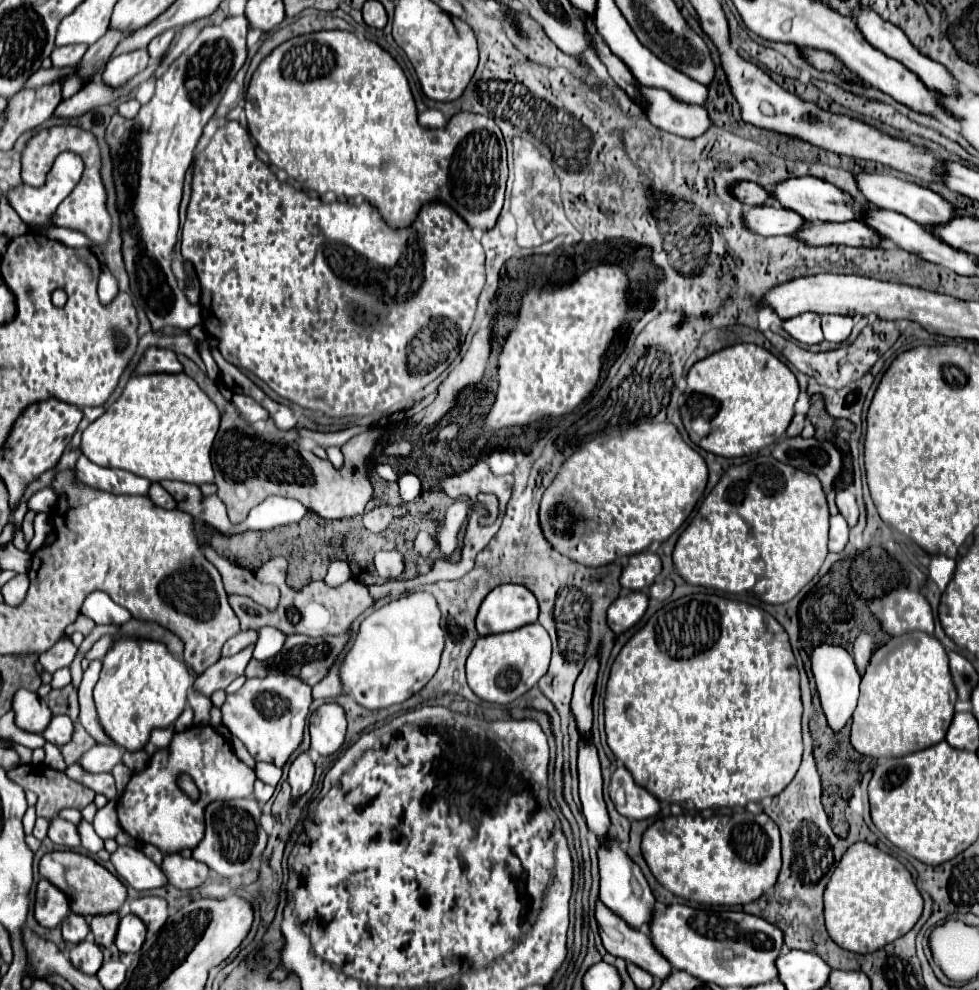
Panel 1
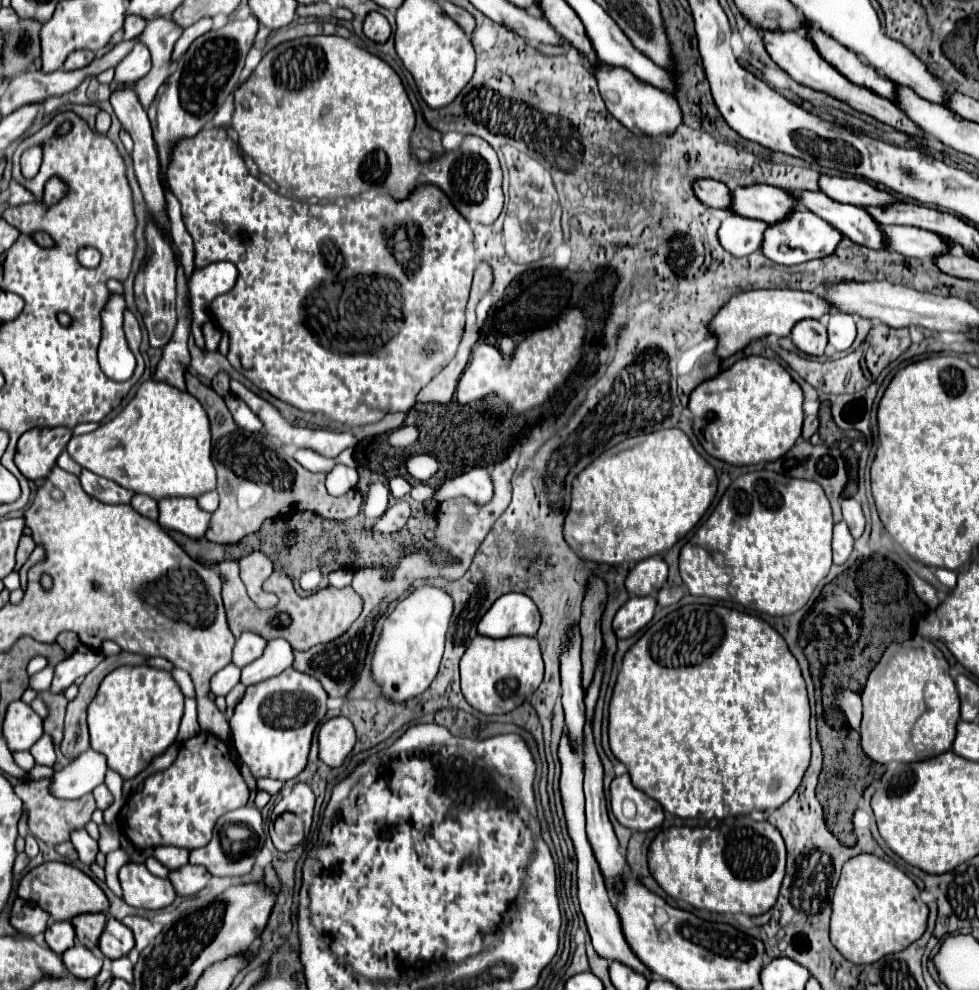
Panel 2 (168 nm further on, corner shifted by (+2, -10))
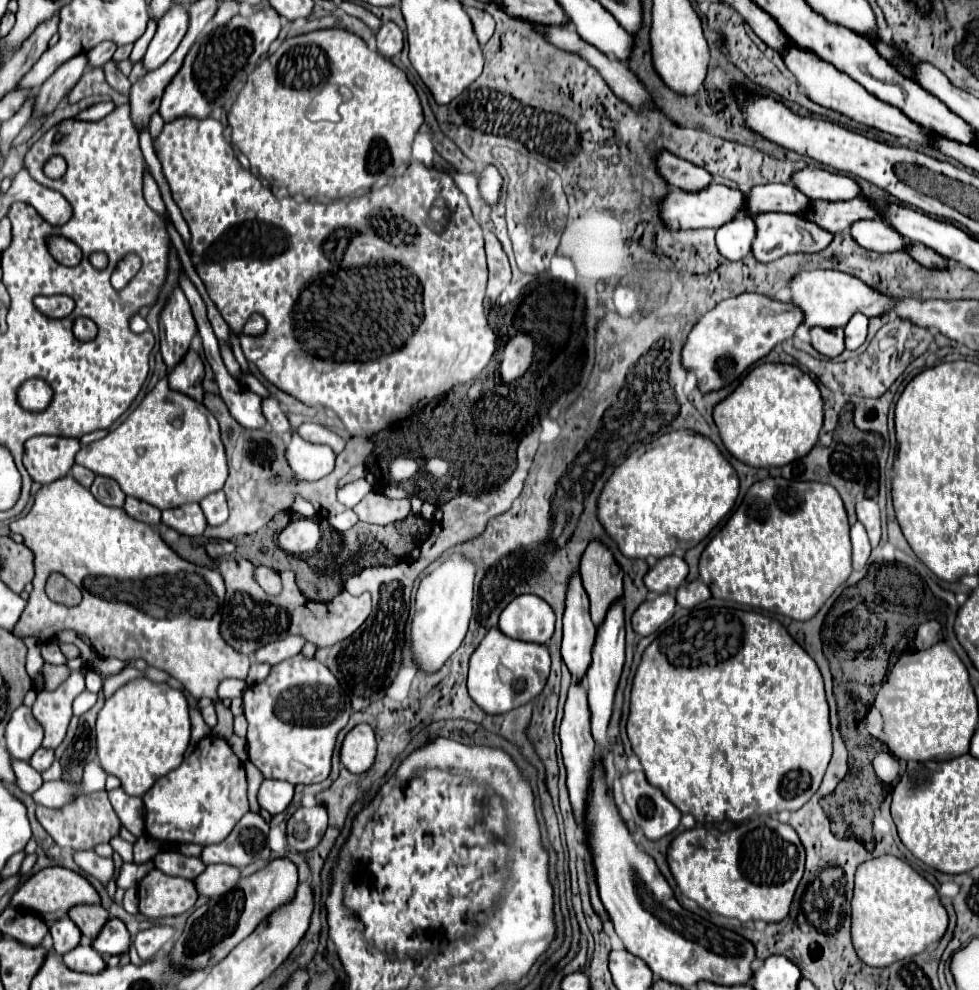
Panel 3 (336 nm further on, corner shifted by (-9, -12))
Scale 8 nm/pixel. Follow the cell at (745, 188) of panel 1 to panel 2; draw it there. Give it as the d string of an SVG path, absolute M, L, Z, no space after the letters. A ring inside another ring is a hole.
M700 179L692 183L696 197L714 209L728 209L730 207L730 189L714 179Z

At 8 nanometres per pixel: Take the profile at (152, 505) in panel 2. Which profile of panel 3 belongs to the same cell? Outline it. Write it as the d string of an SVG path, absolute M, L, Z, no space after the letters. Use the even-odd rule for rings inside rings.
M127 497L123 509L133 517L133 519L139 519L143 523L149 523L149 525L159 525L161 523L161 511L141 499L135 499L135 497Z

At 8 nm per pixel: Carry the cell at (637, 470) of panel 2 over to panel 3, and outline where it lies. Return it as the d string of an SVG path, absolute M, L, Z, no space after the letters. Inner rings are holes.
M672 431L642 444L613 471L597 499L597 519L625 557L645 559L653 555L661 559L679 549L687 551L705 539L711 529L731 511L737 493L737 473L711 439L695 431Z

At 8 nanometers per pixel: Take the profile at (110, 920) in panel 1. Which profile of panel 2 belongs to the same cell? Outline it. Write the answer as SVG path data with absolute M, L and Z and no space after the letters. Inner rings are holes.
M82 913L80 917L72 917L72 925L76 931L76 939L88 947L94 949L98 945L98 939L104 931L106 925L106 915L104 913Z

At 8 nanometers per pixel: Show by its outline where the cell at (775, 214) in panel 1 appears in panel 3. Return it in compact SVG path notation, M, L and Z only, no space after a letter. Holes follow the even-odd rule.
M741 215L739 219L725 223L717 229L717 245L719 253L729 261L739 261L751 253L751 245L755 241L755 221L751 217Z

